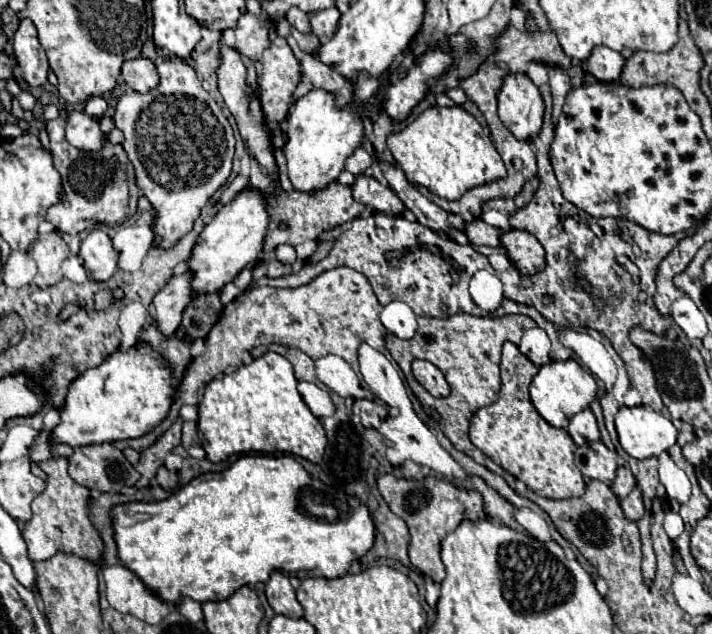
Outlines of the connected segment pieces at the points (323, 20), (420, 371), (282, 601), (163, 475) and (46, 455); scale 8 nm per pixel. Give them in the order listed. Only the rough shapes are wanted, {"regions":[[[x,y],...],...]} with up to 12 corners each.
{"regions":[[[339,11],[311,13],[311,31],[325,43],[333,37]],[[413,361],[415,379],[435,397],[449,393],[443,373],[429,361]],[[275,571],[265,595],[275,613],[303,617],[295,589]],[[159,467],[157,483],[165,491],[177,489],[179,479],[167,467]],[[49,433],[41,435],[31,445],[29,459],[41,463],[51,459]]]}

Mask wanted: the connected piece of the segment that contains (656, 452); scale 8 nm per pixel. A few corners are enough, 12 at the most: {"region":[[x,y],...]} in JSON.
{"region":[[621,407],[615,427],[635,459],[677,443],[675,425],[647,407]]}

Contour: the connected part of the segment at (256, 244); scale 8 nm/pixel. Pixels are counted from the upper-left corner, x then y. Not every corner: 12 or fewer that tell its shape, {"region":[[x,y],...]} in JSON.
{"region":[[243,189],[201,231],[187,269],[215,293],[261,257],[265,197]]}

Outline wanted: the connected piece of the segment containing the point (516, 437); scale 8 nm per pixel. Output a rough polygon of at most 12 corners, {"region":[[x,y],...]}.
{"region":[[505,341],[499,399],[471,443],[539,497],[585,491],[577,445],[529,399],[537,367]]}

